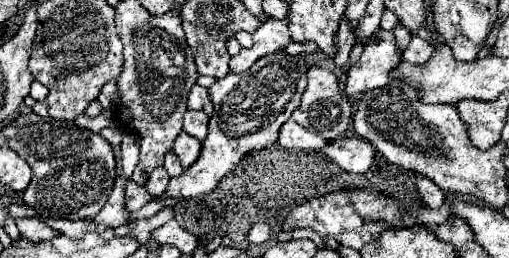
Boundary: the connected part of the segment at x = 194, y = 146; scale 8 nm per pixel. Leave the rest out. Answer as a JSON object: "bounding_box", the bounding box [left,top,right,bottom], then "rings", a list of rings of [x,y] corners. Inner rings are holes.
{"bounding_box":[173,132,201,168],"rings":[[[179,132],[179,136],[173,142],[173,152],[179,156],[183,168],[189,168],[201,152],[201,142],[197,138],[189,136],[187,132]]]}

